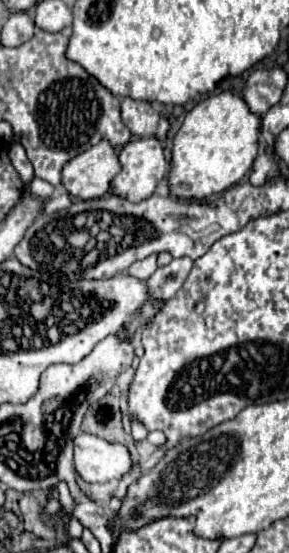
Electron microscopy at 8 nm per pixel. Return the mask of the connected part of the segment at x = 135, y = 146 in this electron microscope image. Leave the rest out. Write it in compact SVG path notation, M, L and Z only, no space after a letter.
M155 136L137 138L137 140L131 140L129 144L125 144L123 150L119 152L119 162L121 162L121 172L113 178L109 192L119 198L127 198L129 202L143 202L149 196L153 196L157 184L167 174L167 160L165 160L163 148Z

